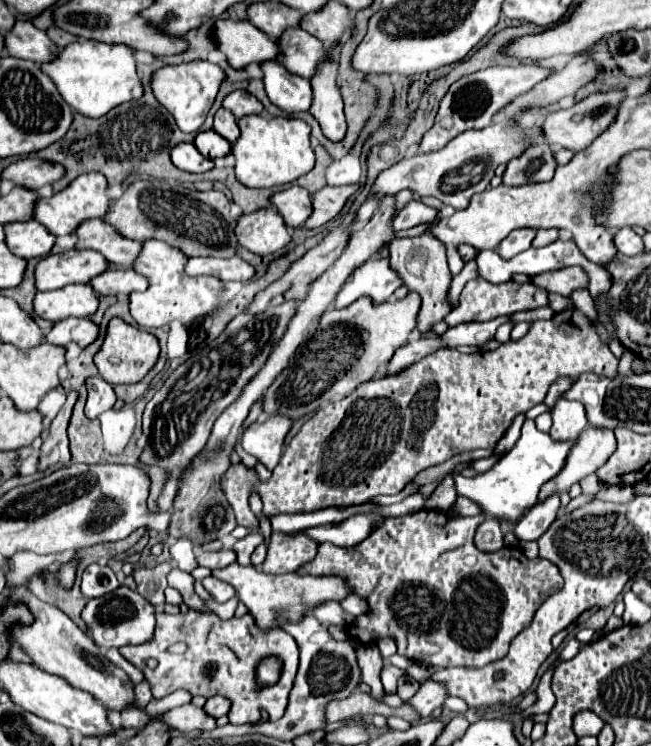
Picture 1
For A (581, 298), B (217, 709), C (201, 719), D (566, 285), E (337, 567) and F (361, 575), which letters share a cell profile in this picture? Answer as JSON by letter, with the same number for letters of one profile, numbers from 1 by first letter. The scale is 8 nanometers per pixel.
{"A":1,"B":2,"C":3,"D":4,"E":5,"F":5}

